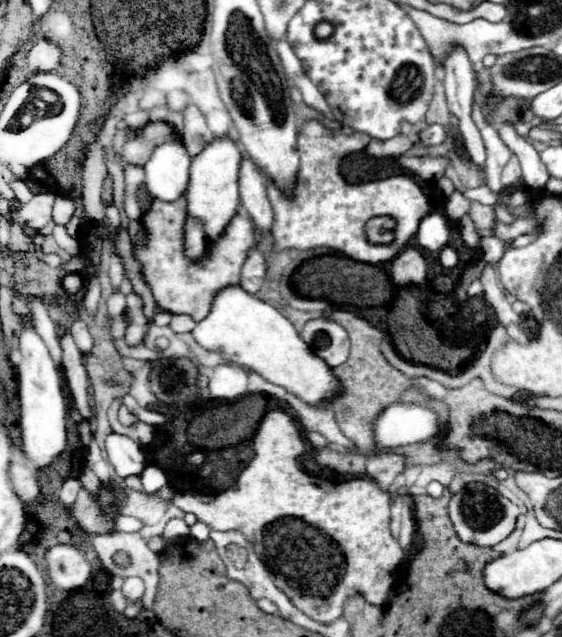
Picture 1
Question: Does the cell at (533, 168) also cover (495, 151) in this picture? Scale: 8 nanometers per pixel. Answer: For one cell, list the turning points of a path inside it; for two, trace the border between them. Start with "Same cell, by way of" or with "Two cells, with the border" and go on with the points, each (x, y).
Two cells, with the border (497, 128), (501, 140), (503, 140), (503, 142), (509, 147), (509, 150), (511, 150), (512, 155)

